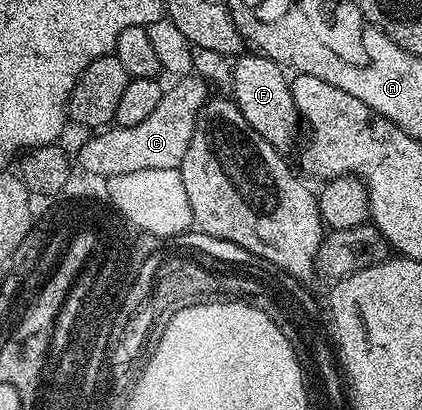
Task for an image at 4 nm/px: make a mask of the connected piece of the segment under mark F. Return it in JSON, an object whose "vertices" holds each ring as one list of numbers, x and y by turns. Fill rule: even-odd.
{"vertices":[[242,54,233,61,234,85,232,99,244,114,248,126,260,134,273,148,286,150,286,147,300,136,300,121,294,99,290,93,290,80,281,64,271,60,269,56]]}

